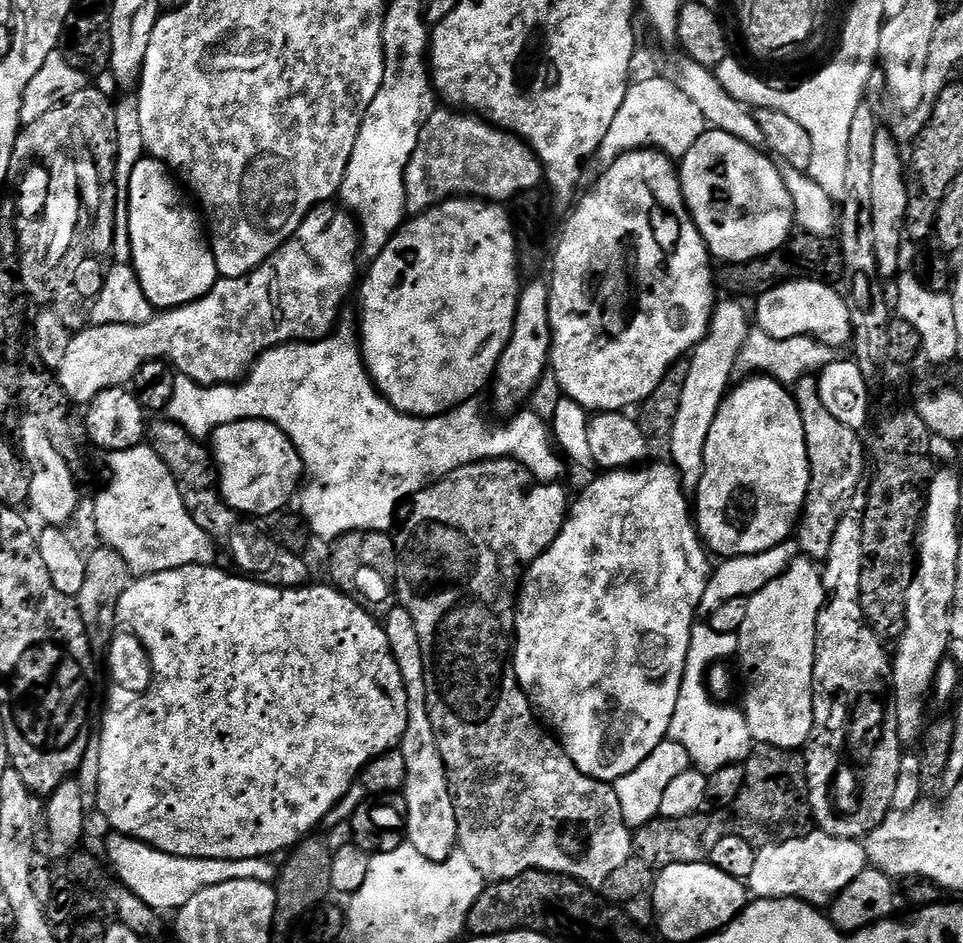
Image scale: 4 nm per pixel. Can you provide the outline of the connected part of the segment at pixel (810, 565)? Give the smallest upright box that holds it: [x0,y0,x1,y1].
[738,558,825,750]

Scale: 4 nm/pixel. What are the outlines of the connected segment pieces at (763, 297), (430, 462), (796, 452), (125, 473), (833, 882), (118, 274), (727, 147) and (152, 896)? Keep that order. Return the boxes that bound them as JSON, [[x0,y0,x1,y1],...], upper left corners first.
[[754,278,853,350],[166,318,594,542],[694,374,810,558],[96,443,217,577],[746,828,869,906],[90,99,154,324],[679,130,793,264],[108,834,278,913]]

